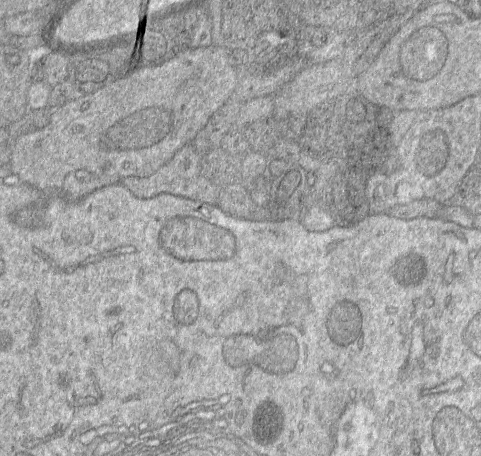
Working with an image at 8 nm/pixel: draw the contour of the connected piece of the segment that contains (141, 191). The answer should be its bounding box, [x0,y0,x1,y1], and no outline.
[120,144,221,205]

